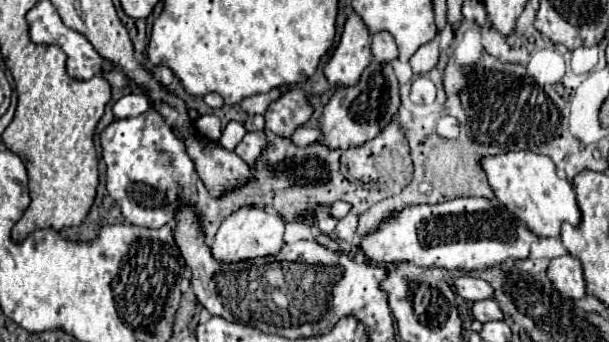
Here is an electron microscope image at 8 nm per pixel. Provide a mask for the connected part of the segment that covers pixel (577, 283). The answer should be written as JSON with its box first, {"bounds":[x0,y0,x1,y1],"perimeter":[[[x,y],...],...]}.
{"bounds":[548,254,586,300],"perimeter":[[[570,254],[558,256],[550,260],[548,266],[548,278],[554,284],[554,288],[572,300],[580,300],[586,296],[586,282],[582,274],[582,264]]]}

